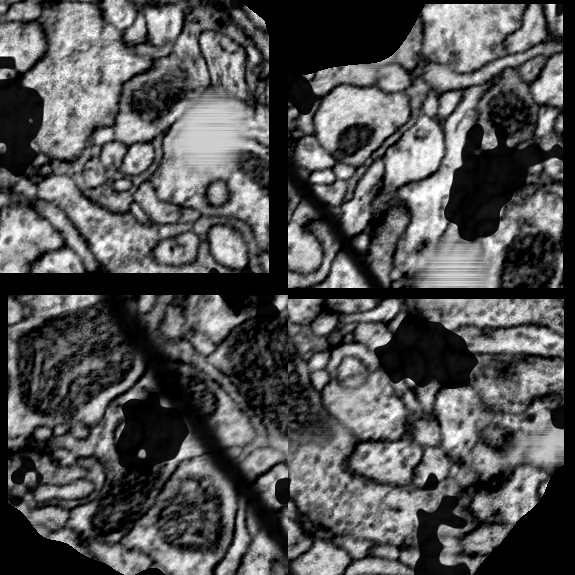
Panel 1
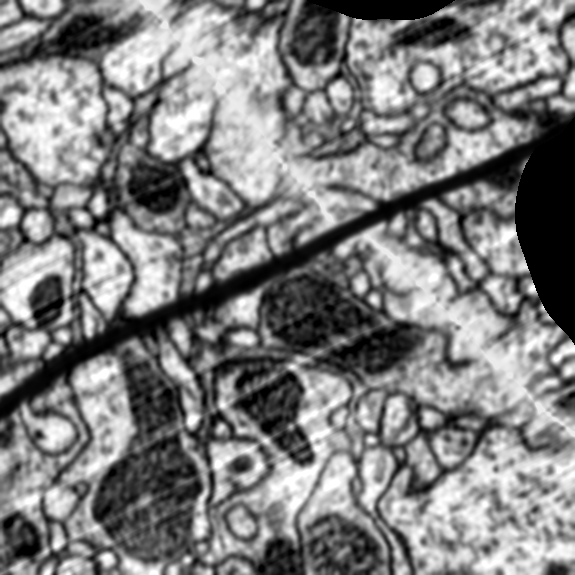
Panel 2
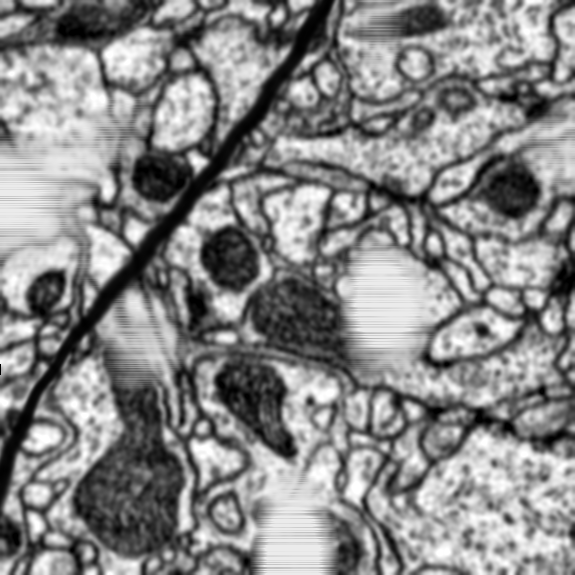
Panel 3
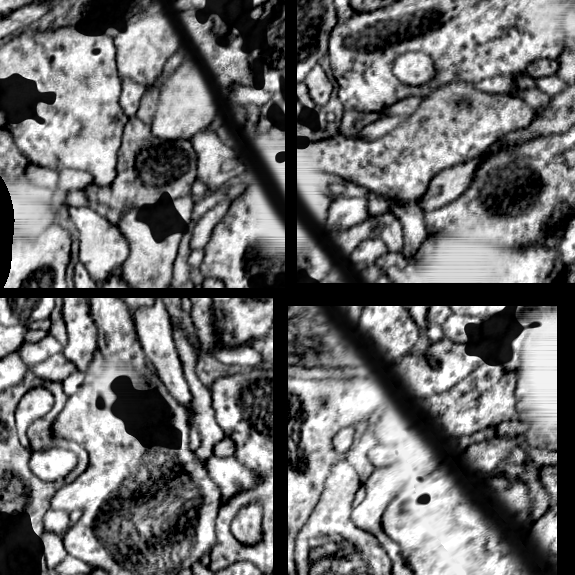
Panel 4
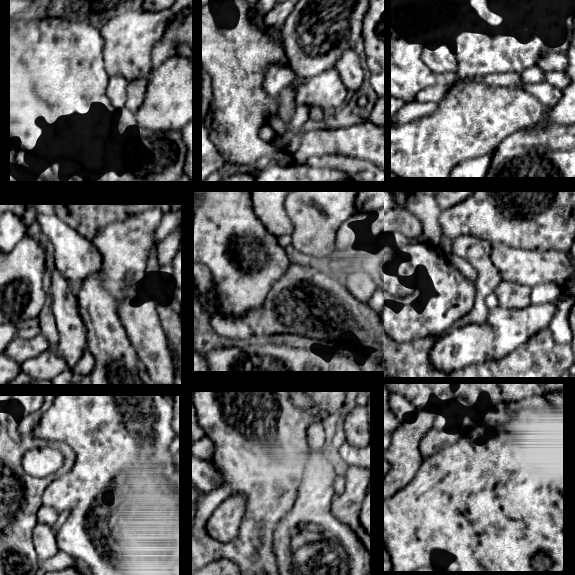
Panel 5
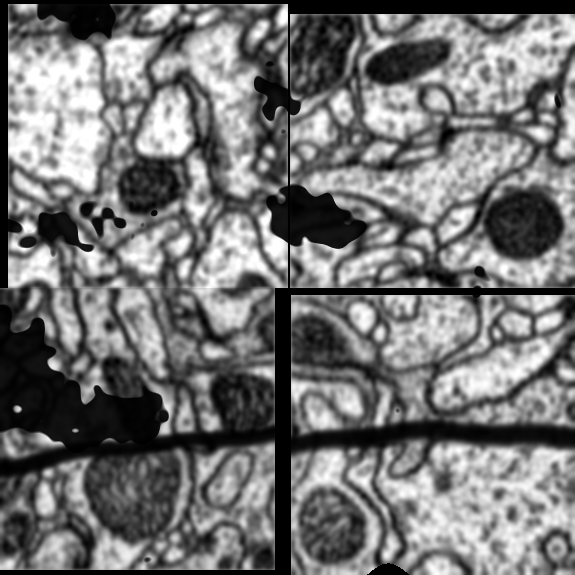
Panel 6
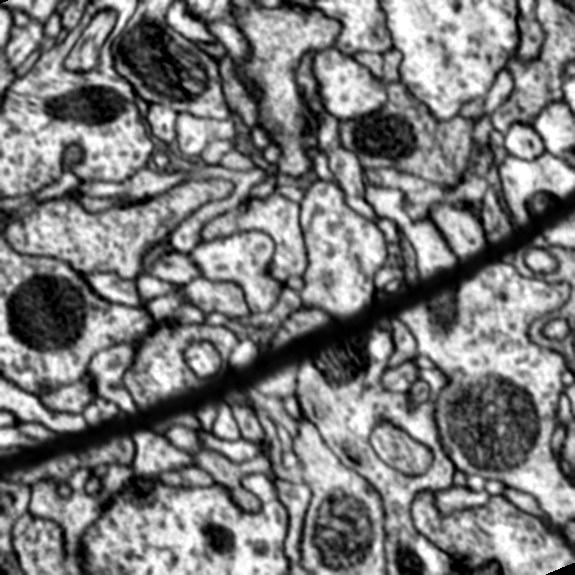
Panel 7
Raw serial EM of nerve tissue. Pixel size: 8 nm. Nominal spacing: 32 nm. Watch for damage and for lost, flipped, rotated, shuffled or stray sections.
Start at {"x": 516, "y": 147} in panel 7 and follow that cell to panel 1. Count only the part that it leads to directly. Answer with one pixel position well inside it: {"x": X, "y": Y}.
{"x": 391, "y": 79}

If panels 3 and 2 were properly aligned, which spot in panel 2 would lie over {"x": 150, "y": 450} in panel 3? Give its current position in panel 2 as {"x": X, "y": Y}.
{"x": 167, "y": 454}

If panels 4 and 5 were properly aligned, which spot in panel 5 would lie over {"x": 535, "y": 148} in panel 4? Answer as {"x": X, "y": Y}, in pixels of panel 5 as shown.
{"x": 549, "y": 142}

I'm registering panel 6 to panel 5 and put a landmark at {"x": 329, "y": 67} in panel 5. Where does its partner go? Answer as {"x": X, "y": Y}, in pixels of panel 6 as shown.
{"x": 322, "y": 106}

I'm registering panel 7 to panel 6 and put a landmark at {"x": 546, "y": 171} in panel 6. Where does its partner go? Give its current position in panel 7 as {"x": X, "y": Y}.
{"x": 3, "y": 270}

